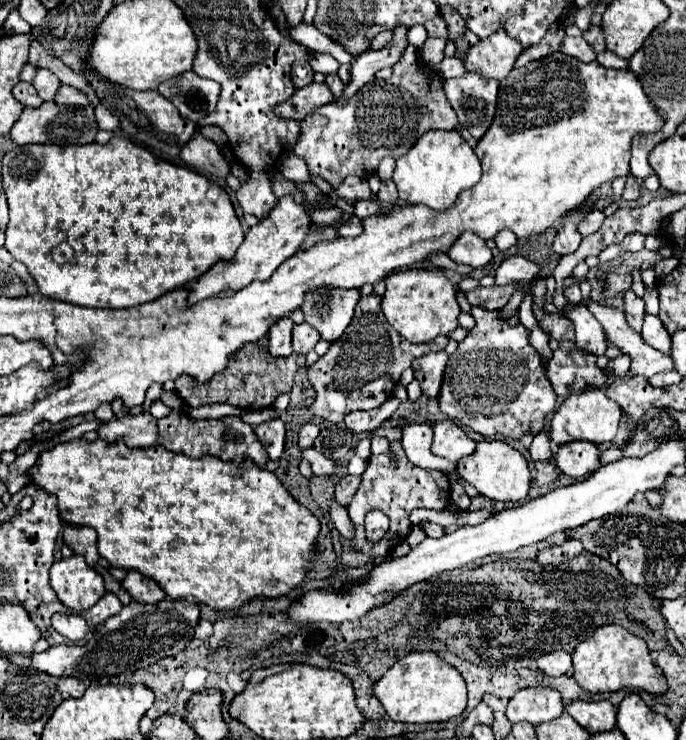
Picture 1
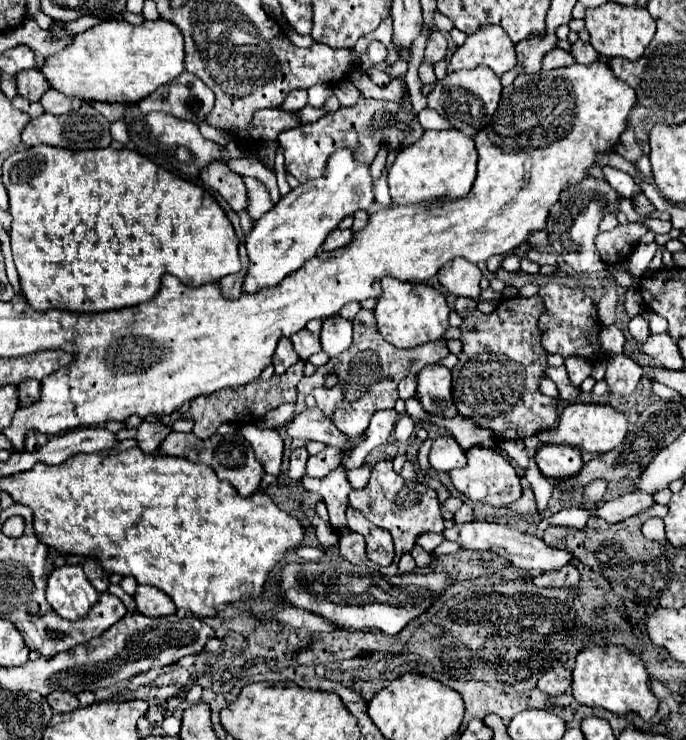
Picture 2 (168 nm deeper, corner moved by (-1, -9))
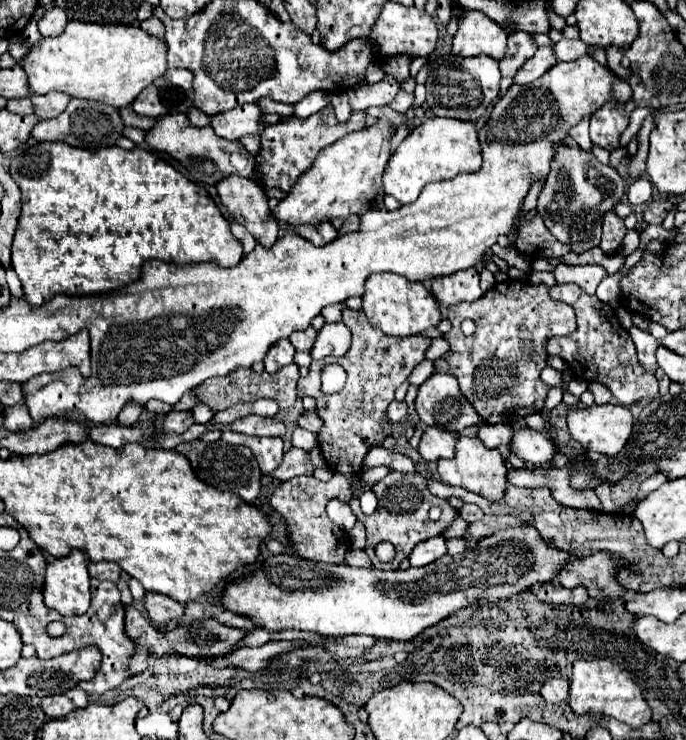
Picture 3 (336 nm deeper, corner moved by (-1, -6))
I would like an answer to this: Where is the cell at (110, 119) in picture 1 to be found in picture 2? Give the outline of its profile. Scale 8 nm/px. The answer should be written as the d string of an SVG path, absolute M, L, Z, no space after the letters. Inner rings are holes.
M115 120L115 122L111 124L111 136L113 136L113 140L119 140L119 142L123 142L123 144L129 142L127 128L125 128L125 124L123 124L121 120Z

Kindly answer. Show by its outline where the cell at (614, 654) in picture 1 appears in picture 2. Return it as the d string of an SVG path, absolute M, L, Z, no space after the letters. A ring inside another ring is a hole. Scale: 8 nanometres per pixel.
M591 644L579 652L573 668L573 696L579 704L601 706L613 714L637 712L645 720L651 720L659 706L649 688L649 674L643 660L621 644Z

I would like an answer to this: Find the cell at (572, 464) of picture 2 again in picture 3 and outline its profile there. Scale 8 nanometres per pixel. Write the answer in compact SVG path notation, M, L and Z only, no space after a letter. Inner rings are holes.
M521 427L513 431L509 447L511 447L511 453L515 453L517 457L525 459L531 465L551 463L557 453L557 447L553 441L549 441L543 433L533 431L529 427Z

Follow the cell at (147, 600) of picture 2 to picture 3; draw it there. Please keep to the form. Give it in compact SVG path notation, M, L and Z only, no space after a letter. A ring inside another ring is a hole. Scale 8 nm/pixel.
M151 591L145 595L145 607L147 607L149 619L155 625L165 625L171 619L179 619L185 611L185 605L179 605L177 601L171 601L171 597L163 597Z

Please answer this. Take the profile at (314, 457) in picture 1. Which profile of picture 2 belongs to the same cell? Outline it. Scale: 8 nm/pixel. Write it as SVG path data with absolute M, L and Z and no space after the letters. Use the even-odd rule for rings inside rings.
M339 466L331 470L323 478L309 478L303 476L305 490L319 492L319 496L325 500L329 510L329 522L335 530L341 530L347 526L345 522L345 508L347 508L347 496L353 490L347 480L347 468Z

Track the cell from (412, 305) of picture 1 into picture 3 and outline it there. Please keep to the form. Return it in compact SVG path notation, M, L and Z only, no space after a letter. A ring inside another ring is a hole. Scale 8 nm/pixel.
M373 273L365 283L363 311L373 327L383 329L387 335L407 337L417 335L427 327L435 327L441 321L439 305L433 295L423 287L423 283L413 283L401 275L393 273Z

